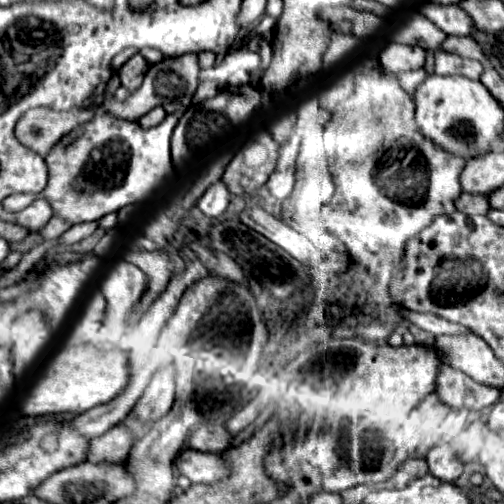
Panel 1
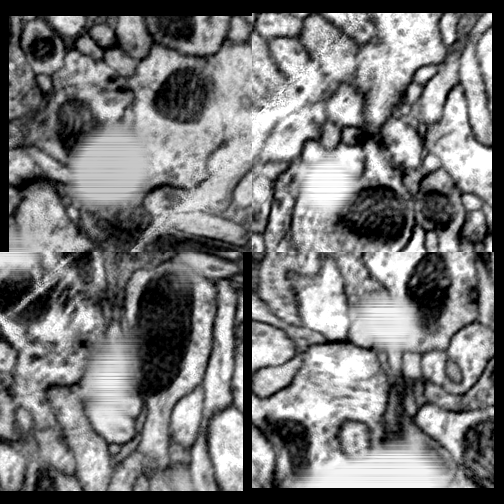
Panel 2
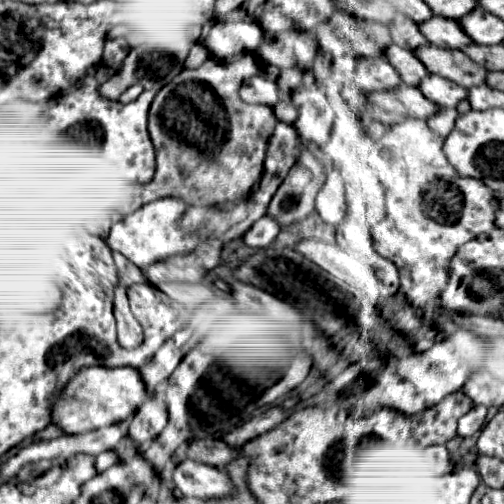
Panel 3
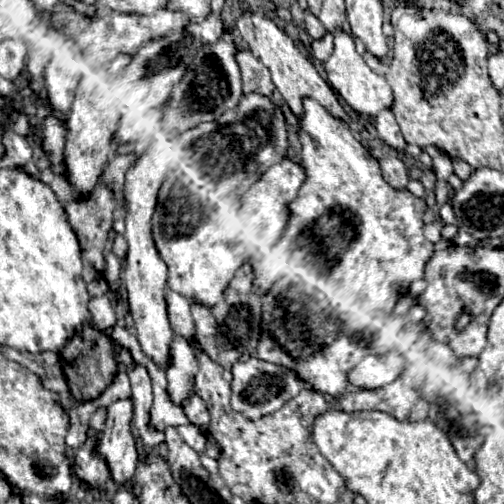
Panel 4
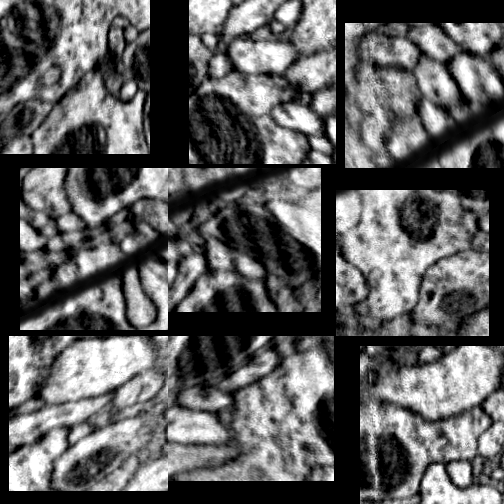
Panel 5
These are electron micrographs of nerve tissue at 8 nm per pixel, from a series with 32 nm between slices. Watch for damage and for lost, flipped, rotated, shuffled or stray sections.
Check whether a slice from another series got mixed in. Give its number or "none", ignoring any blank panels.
4

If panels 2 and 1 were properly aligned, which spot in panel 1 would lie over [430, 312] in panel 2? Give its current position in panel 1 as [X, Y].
[81, 183]

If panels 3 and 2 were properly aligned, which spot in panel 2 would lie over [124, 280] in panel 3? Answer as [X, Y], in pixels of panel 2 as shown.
[304, 352]

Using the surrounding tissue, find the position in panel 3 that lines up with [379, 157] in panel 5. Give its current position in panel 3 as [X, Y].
[349, 90]

